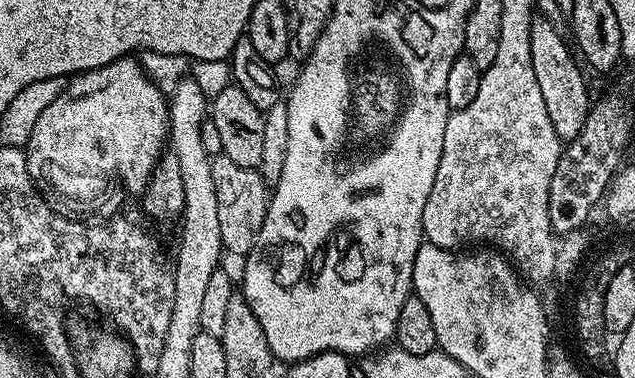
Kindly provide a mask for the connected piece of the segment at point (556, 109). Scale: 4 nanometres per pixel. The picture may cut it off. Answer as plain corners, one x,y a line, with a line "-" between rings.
541,17
533,18
530,25
530,59
534,61
534,77
538,77
538,89
542,92
546,113
550,113
554,133
558,133
562,141
567,141
582,133
582,125
586,125
590,98
588,99
588,83
580,72
581,64
569,42
567,45
562,36
562,31
550,21

